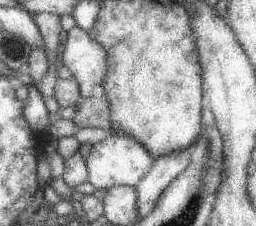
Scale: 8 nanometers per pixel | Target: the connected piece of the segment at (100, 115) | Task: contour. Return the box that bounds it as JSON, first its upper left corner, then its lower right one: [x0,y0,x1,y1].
[71,96,113,128]

